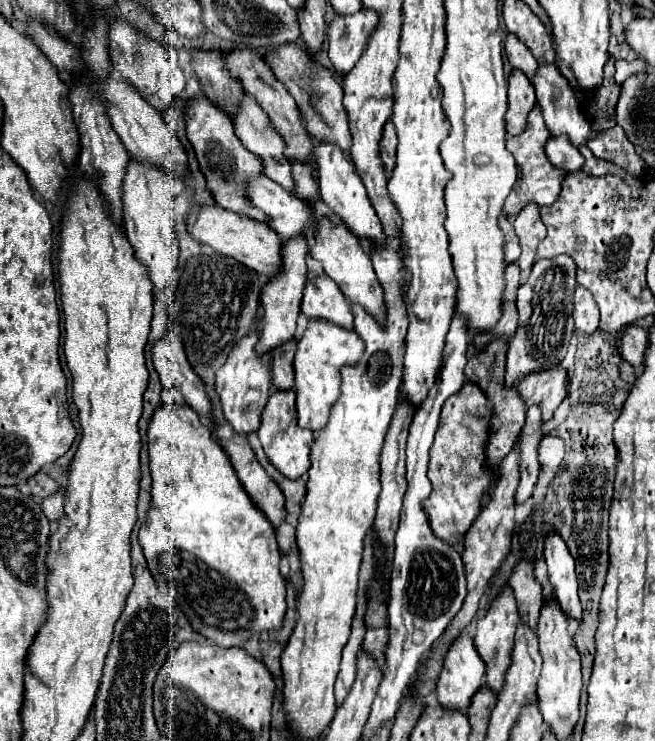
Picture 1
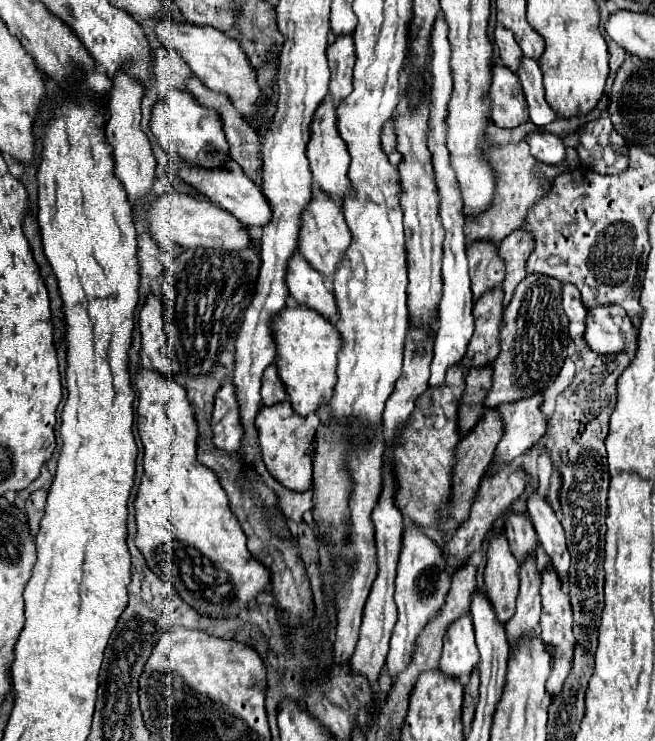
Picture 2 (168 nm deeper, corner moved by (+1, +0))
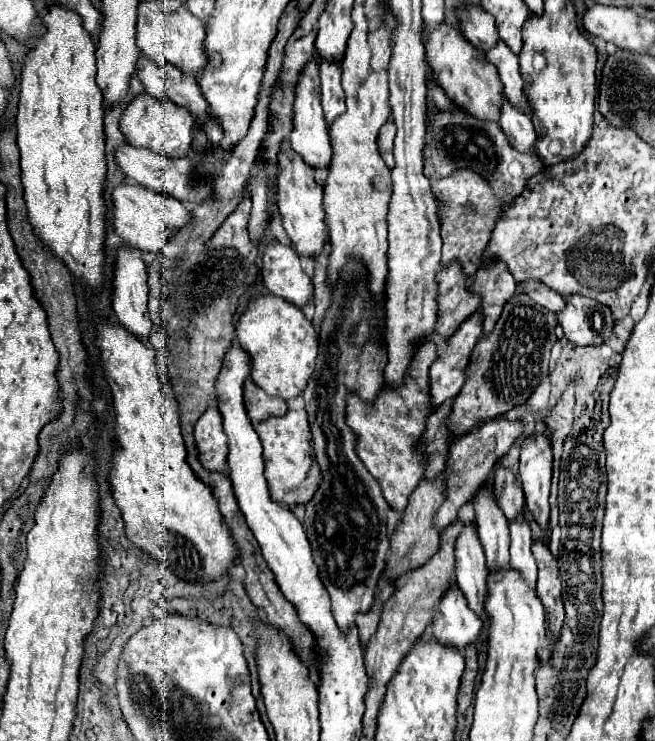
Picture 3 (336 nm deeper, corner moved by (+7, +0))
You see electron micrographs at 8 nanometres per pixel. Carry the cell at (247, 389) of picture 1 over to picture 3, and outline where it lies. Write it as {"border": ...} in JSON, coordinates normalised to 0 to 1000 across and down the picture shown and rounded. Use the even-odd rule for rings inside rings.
{"border":[[[330,549],[315,552],[315,557],[302,565],[299,579],[299,603],[302,603],[302,619],[305,625],[321,636],[348,636],[345,628],[345,590],[339,582],[339,560]]]}

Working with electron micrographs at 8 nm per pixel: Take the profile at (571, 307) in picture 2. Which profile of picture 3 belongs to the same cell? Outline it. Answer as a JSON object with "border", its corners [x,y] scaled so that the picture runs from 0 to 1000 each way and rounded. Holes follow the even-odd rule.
{"border":[[[800,379],[803,385],[803,395],[827,414],[855,422],[861,417],[861,401],[855,395],[849,395],[846,390],[840,390],[837,385],[831,385],[827,379]]]}

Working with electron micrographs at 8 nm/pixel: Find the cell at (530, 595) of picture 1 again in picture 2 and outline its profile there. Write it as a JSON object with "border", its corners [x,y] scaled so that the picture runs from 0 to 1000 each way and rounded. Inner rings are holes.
{"border":[[[785,690],[779,695],[773,695],[769,717],[773,717],[779,741],[782,741],[785,752],[791,754],[791,760],[797,760],[800,752],[815,749],[815,744],[821,738],[821,725],[818,725],[815,709],[806,700],[806,695],[794,695]]]}

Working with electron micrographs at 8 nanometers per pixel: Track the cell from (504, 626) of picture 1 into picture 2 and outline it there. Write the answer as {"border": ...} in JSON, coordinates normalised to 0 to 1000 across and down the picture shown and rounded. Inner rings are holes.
{"border":[[[769,719],[751,722],[745,735],[745,760],[739,771],[739,784],[742,784],[742,800],[763,838],[776,838],[788,825],[791,768],[794,762],[779,746],[773,722]]]}

